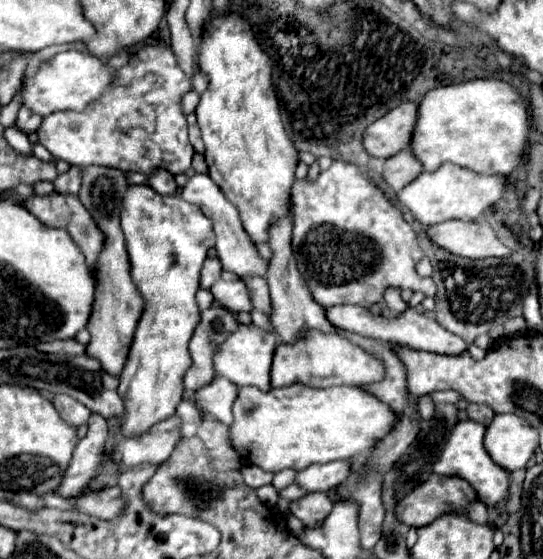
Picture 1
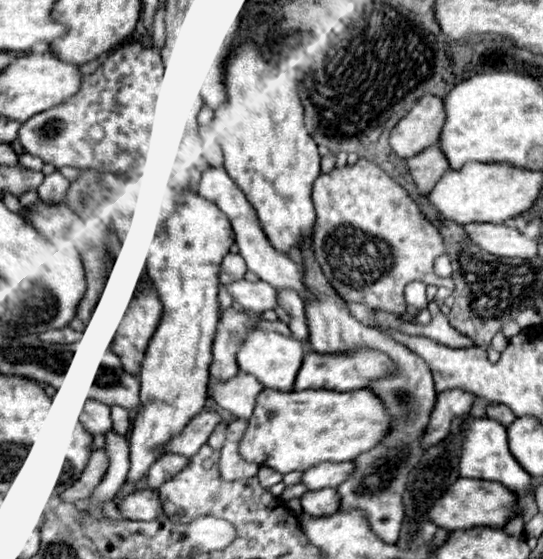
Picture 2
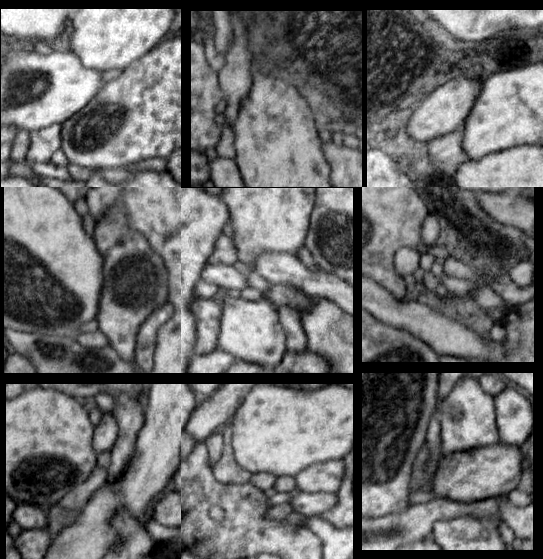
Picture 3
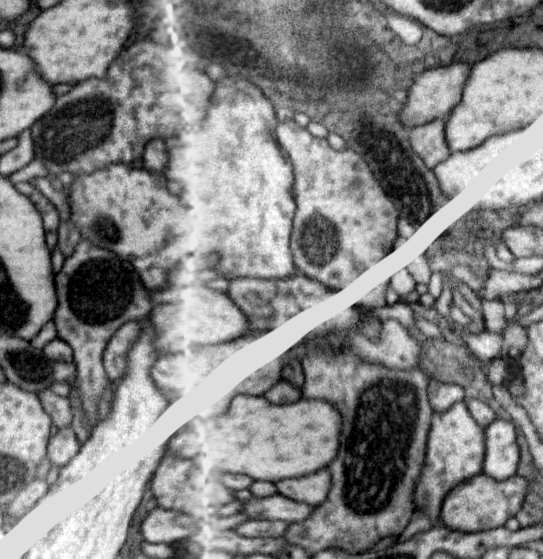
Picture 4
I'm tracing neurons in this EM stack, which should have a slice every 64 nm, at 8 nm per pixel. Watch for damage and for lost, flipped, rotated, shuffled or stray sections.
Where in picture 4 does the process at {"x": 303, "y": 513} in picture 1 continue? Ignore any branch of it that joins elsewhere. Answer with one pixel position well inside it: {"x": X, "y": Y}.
{"x": 279, "y": 507}

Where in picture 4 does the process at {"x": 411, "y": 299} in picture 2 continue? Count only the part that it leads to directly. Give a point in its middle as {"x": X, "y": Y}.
{"x": 401, "y": 281}

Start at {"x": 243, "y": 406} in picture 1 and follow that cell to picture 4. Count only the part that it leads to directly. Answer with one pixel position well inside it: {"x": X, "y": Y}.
{"x": 258, "y": 440}

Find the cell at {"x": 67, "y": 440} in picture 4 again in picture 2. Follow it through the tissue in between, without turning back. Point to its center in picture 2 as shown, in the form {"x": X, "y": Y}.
{"x": 95, "y": 417}

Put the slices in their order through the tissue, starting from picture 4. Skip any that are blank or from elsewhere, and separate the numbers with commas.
4, 3, 2, 1

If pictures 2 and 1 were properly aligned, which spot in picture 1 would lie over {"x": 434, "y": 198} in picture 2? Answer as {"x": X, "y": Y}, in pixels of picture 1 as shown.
{"x": 410, "y": 197}

